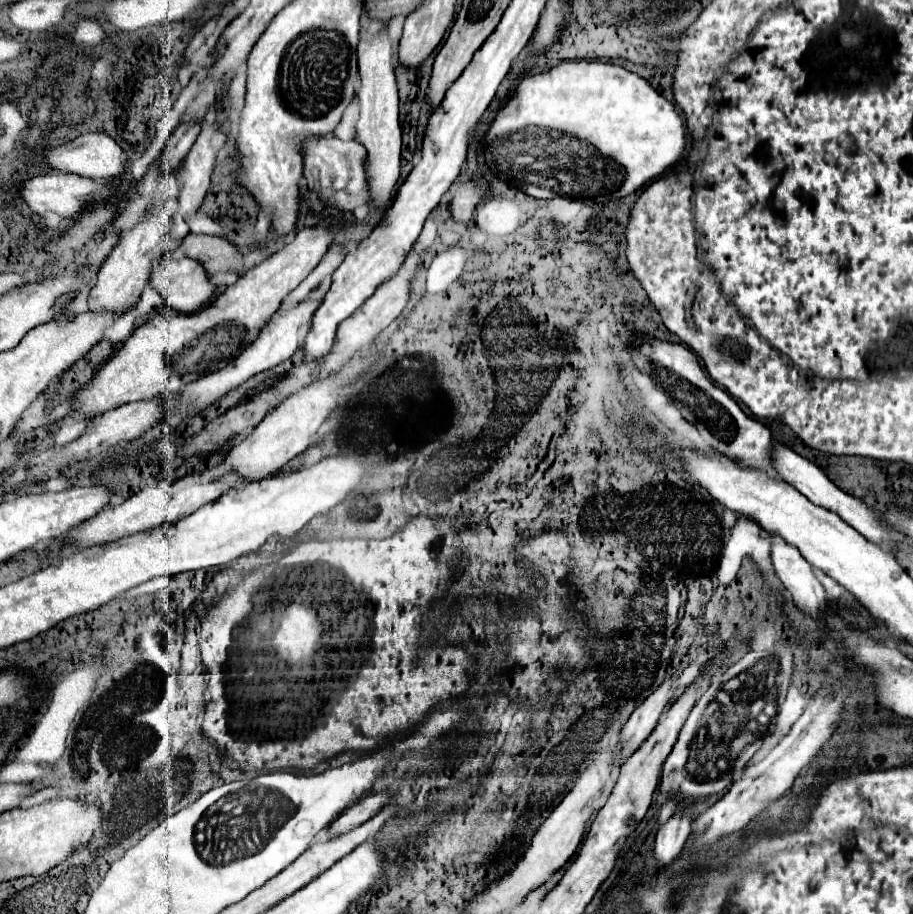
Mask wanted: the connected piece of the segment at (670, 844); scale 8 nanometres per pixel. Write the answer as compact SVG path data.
M678 811L660 827L654 845L654 857L658 861L658 867L668 867L682 853L682 847L690 833L690 823L690 815L686 811Z

